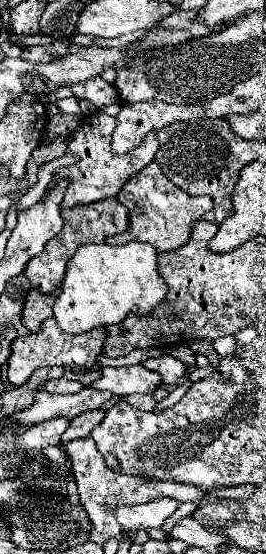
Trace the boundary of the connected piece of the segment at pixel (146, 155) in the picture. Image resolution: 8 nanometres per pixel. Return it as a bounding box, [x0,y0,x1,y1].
[55,114,157,208]

